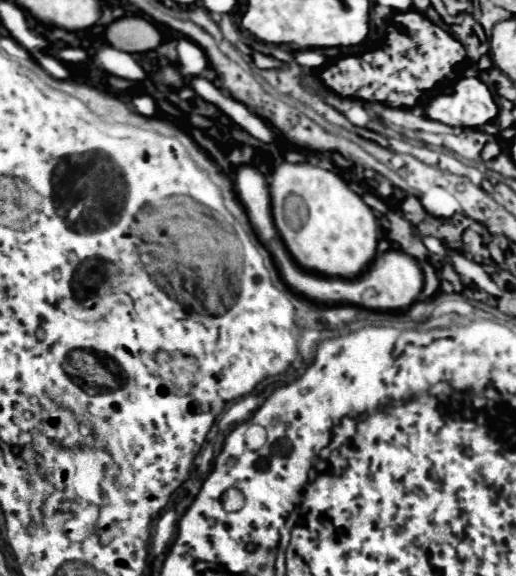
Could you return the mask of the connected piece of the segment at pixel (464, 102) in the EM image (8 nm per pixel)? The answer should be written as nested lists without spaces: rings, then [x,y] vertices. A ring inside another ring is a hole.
[[[461,77],[451,93],[433,95],[423,107],[429,119],[451,127],[479,127],[493,121],[499,113],[493,93],[477,77]]]

